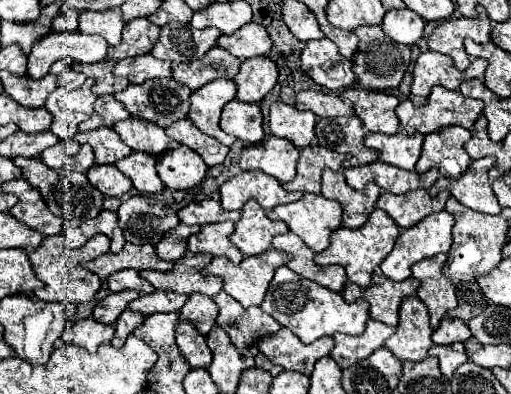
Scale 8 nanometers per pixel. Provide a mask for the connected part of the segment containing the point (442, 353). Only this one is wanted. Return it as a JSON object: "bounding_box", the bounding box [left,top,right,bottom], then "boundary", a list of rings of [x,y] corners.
{"bounding_box":[428,343,468,377],"boundary":[[[452,343],[452,345],[432,345],[428,353],[440,361],[438,367],[440,367],[440,371],[442,371],[446,377],[450,377],[450,375],[456,371],[458,365],[462,365],[462,363],[468,361],[462,343]]]}

